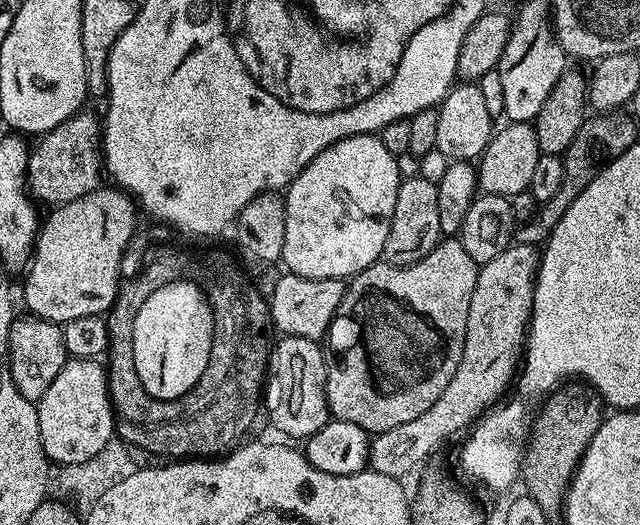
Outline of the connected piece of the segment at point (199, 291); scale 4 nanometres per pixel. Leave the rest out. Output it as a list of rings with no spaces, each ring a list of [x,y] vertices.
[[[191,279],[170,280],[146,298],[134,320],[132,350],[137,376],[156,400],[179,400],[198,382],[214,339],[212,306],[205,289]]]

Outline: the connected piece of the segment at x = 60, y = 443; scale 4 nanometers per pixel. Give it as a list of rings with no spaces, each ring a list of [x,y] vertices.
[[[69,359],[58,378],[50,382],[50,390],[36,409],[42,434],[44,455],[57,465],[79,464],[93,457],[97,448],[106,446],[114,436],[114,411],[108,394],[108,373],[99,359]]]

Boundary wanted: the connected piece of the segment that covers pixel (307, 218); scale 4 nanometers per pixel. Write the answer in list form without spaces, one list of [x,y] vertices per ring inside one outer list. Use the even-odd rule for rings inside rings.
[[[379,135],[348,136],[314,157],[286,189],[286,242],[282,264],[294,276],[311,280],[344,280],[366,271],[384,255],[386,234],[398,198],[401,161],[381,142]]]

